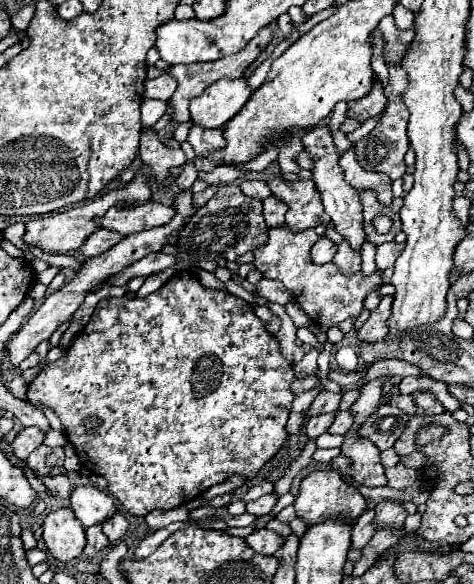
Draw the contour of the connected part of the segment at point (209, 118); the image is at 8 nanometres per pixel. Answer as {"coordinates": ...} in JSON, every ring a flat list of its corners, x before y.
{"coordinates":[[245,78,215,82,201,96,193,98,189,106,191,120,205,128,221,128,245,106,251,94,253,90]]}

